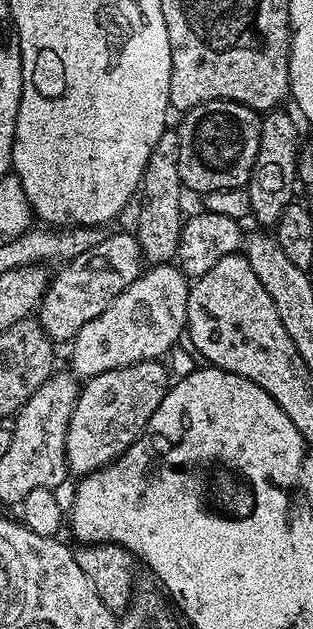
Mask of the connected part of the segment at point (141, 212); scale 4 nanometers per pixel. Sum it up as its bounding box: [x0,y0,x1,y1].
[132,129,184,264]

